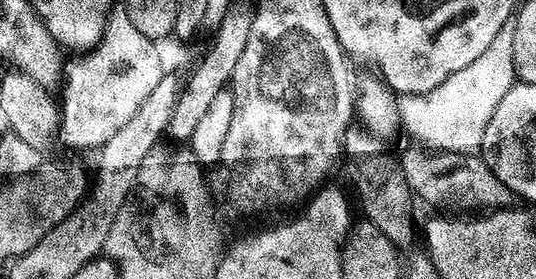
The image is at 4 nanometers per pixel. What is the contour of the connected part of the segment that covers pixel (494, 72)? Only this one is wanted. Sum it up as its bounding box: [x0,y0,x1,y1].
[399,24,517,154]

